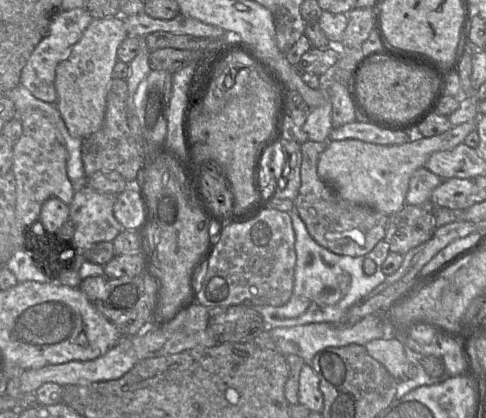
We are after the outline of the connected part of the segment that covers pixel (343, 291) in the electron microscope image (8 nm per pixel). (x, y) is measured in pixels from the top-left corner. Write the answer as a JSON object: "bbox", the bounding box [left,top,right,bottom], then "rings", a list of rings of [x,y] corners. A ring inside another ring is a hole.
{"bbox":[243,208,390,330],"rings":[[[295,208],[289,212],[289,214],[295,232],[296,251],[294,287],[291,298],[285,305],[280,307],[259,306],[251,302],[244,302],[243,304],[257,311],[262,316],[266,324],[266,330],[271,330],[278,327],[292,327],[313,323],[341,323],[345,313],[353,304],[367,296],[373,289],[385,281],[387,275],[383,273],[382,265],[390,253],[389,245],[385,240],[381,240],[376,244],[372,251],[363,256],[353,257],[347,255],[338,255],[320,246],[310,236],[304,222],[300,218]],[[366,259],[371,259],[376,263],[376,271],[372,275],[366,275],[363,271],[363,264]]]}

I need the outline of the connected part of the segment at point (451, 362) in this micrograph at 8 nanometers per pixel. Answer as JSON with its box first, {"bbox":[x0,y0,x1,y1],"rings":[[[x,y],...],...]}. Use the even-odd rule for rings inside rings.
{"bbox":[402,336,469,376],"rings":[[[411,336],[402,341],[416,353],[422,356],[438,358],[444,365],[444,372],[449,376],[459,376],[469,373],[469,364],[464,351],[453,339],[436,336],[431,343],[419,343]]]}

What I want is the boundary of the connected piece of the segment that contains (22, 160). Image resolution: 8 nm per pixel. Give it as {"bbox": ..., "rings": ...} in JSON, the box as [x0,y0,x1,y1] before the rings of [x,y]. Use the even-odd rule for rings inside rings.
{"bbox":[11,109,75,254],"rings":[[[26,109],[17,116],[23,127],[21,137],[13,144],[12,172],[16,180],[15,222],[11,230],[13,254],[25,250],[23,229],[40,219],[42,205],[56,197],[65,204],[71,204],[75,191],[67,175],[68,152],[65,141],[55,125],[38,109]]]}

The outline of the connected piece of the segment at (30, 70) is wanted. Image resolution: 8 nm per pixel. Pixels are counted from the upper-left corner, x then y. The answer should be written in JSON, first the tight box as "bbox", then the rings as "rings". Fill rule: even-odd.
{"bbox":[20,8,93,104],"rings":[[[86,8],[61,10],[55,15],[49,25],[47,35],[36,46],[21,72],[20,84],[27,88],[34,97],[50,104],[56,104],[56,67],[70,55],[73,46],[81,39],[92,20],[93,17]]]}

